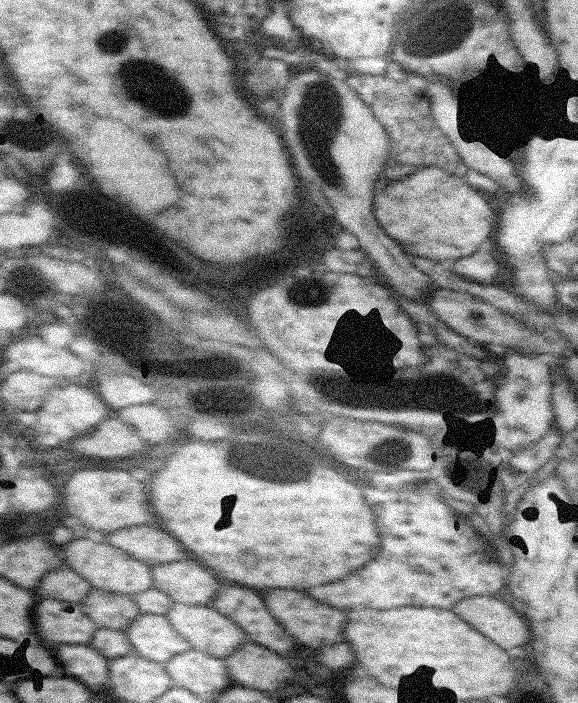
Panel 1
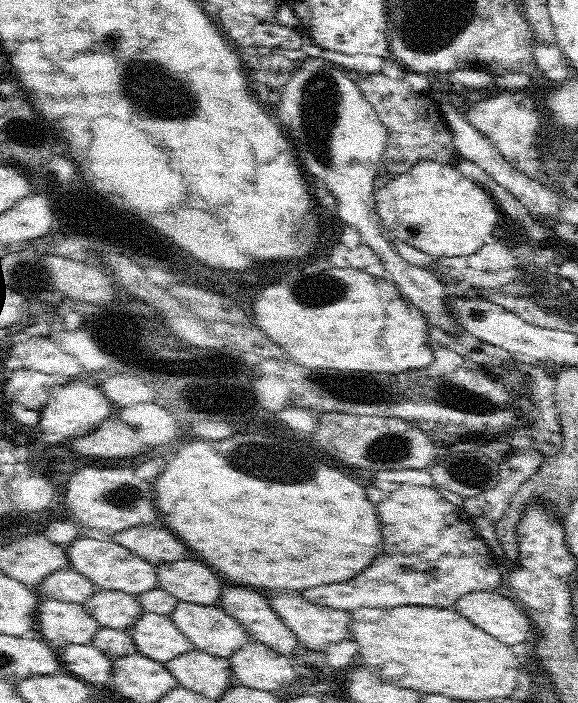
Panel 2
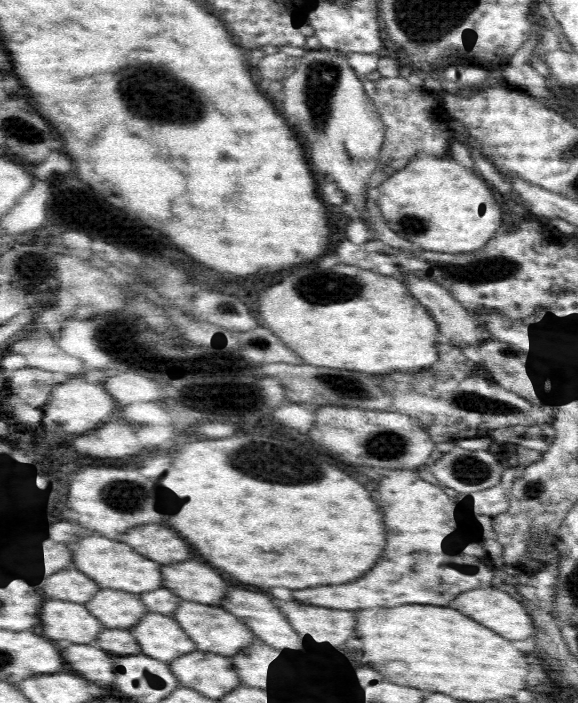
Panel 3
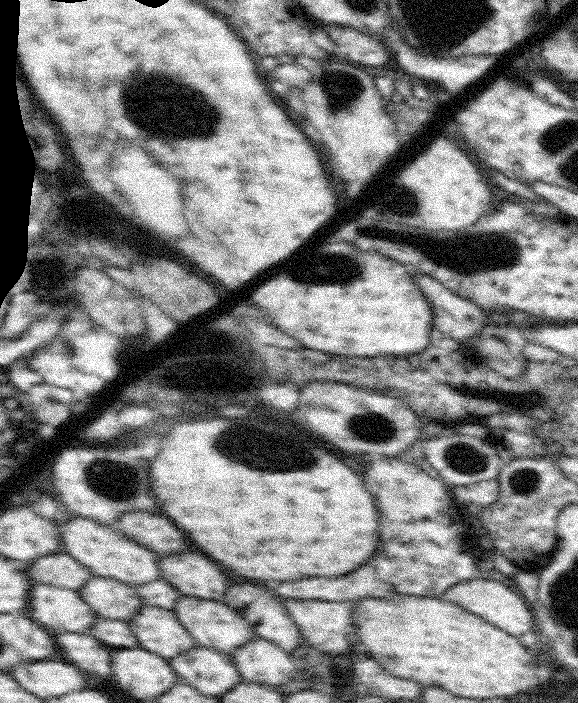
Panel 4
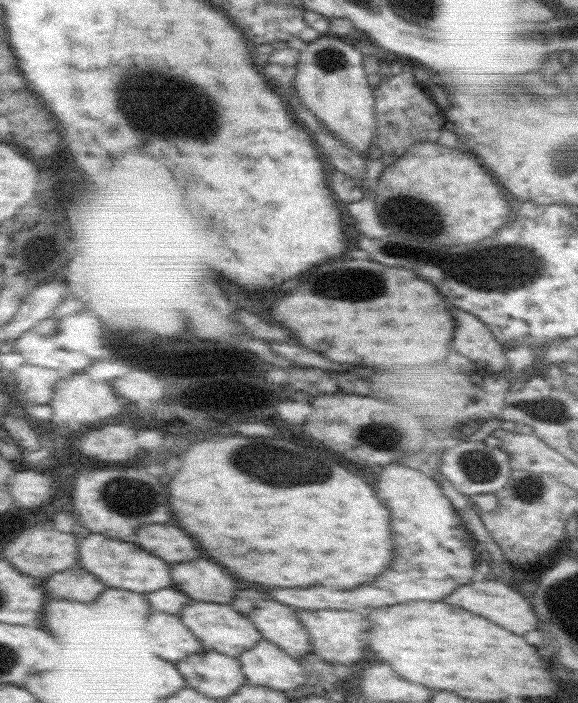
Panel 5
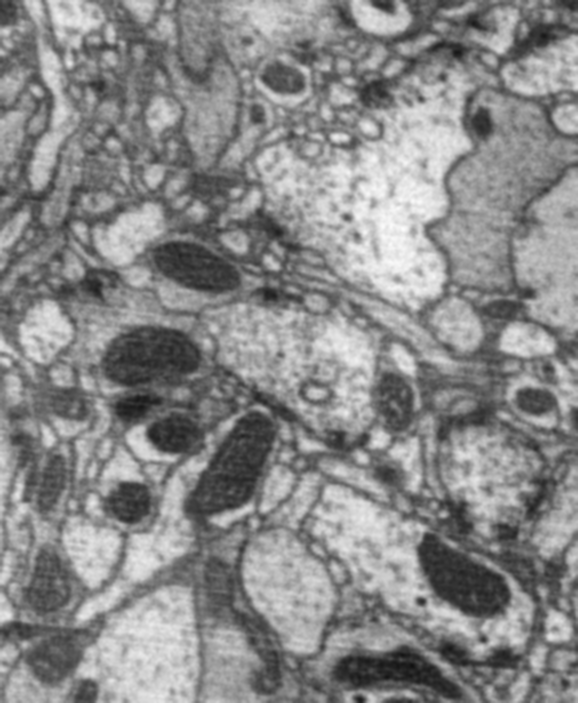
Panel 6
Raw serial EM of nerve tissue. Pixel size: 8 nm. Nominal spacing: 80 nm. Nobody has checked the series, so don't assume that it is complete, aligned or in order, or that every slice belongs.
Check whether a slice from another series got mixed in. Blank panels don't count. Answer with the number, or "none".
6

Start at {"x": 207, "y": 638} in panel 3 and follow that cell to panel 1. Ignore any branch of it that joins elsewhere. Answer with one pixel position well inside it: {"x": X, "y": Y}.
{"x": 208, "y": 632}

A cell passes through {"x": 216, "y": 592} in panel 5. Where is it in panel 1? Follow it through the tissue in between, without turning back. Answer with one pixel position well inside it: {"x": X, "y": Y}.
{"x": 189, "y": 583}

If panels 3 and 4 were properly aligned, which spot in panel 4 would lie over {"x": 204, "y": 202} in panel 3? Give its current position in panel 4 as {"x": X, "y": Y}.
{"x": 213, "y": 213}

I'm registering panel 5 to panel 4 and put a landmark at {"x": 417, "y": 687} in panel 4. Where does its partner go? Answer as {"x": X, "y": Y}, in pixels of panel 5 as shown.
{"x": 422, "y": 693}

